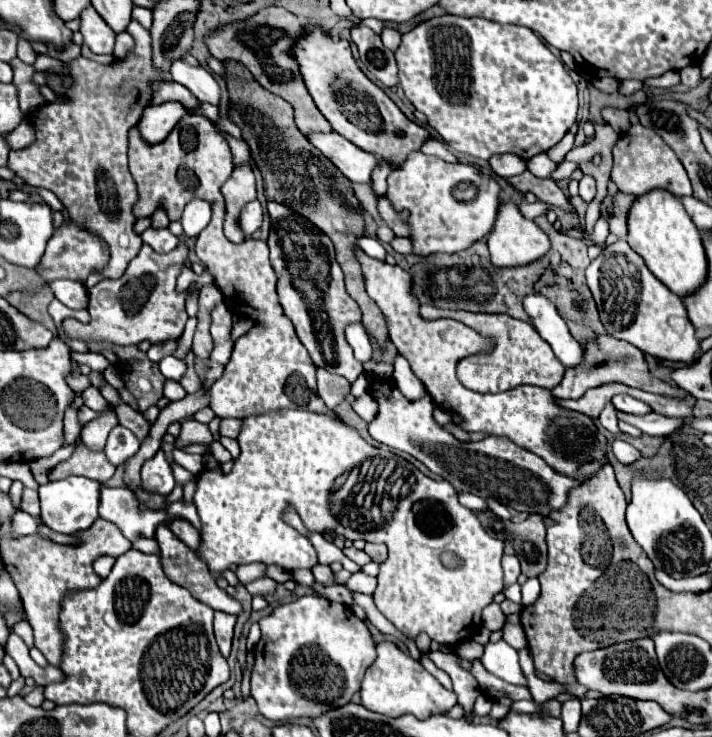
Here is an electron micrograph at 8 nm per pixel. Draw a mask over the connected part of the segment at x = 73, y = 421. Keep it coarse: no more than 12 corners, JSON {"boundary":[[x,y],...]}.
{"boundary":[[77,395],[64,417],[63,447],[80,435],[77,411],[83,401]]}

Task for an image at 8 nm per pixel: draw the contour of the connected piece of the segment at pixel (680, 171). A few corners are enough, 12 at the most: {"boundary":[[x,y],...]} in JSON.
{"boundary":[[652,129],[620,135],[612,181],[646,195],[692,195],[680,159]]}

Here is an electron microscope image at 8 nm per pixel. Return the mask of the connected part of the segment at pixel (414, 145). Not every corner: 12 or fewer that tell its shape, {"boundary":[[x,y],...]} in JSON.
{"boundary":[[308,27],[292,55],[320,113],[400,167],[430,139],[358,69]]}

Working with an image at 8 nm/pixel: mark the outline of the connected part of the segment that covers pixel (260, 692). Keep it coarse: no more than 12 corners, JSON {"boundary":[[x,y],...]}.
{"boundary":[[304,595],[260,619],[250,695],[266,719],[350,703],[376,645]]}

